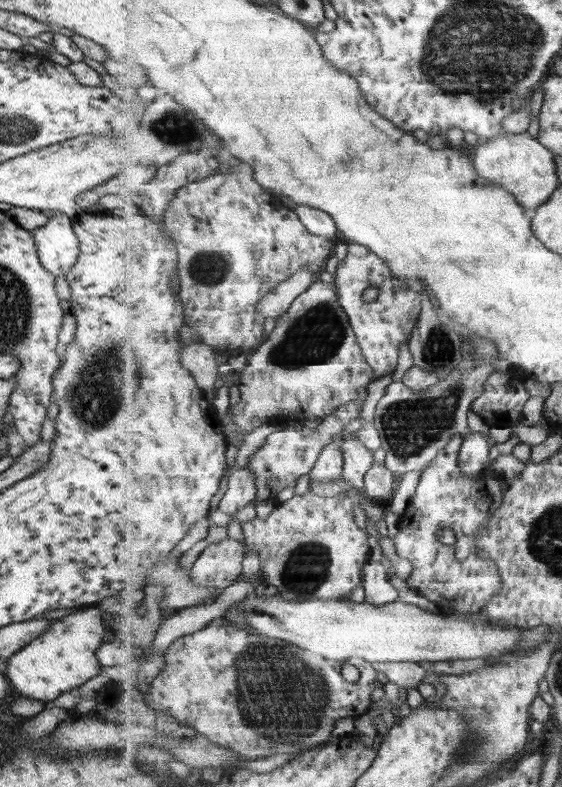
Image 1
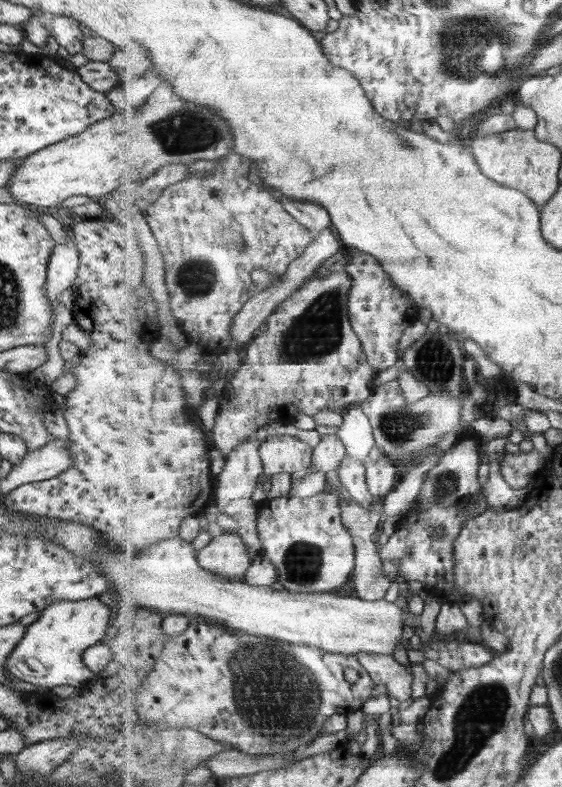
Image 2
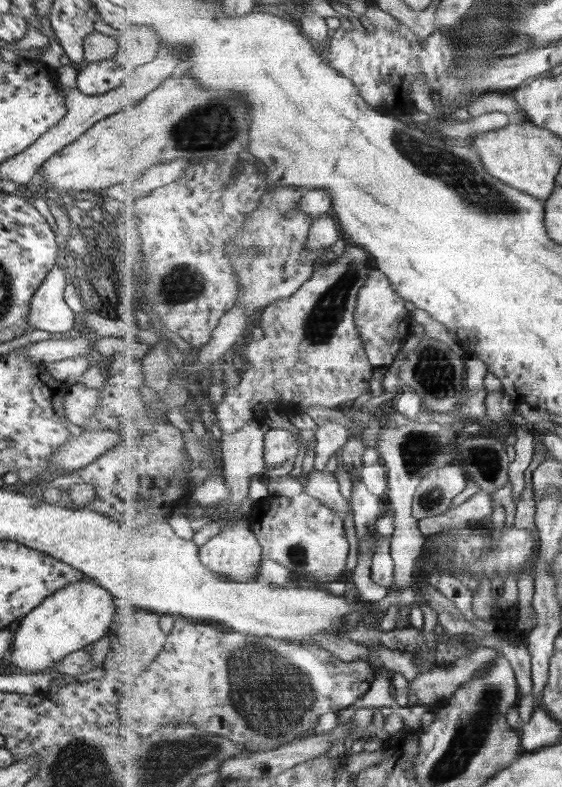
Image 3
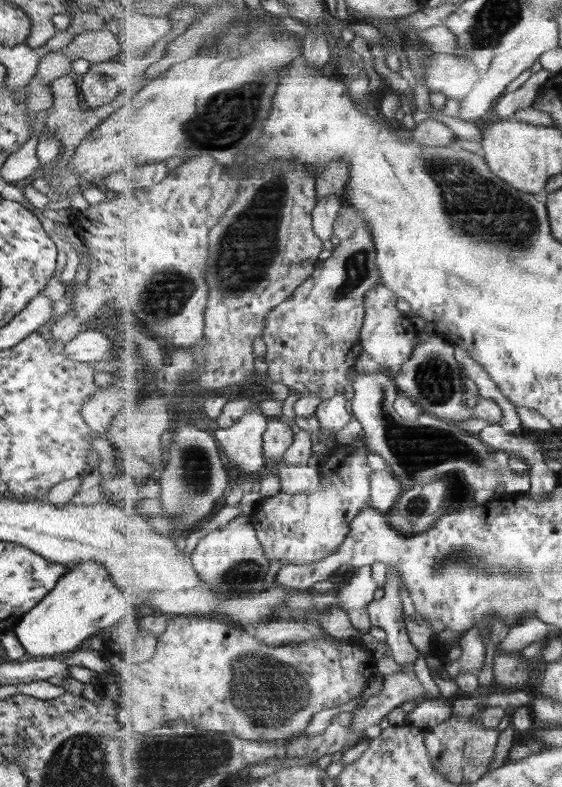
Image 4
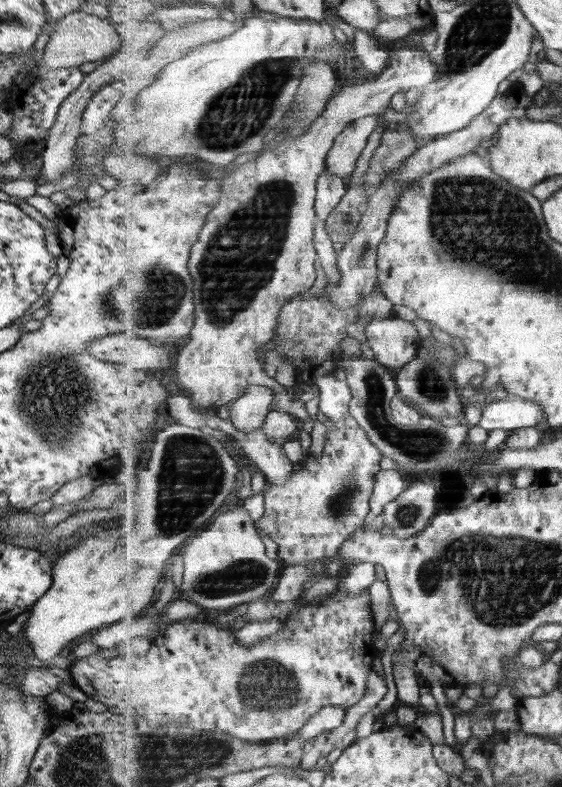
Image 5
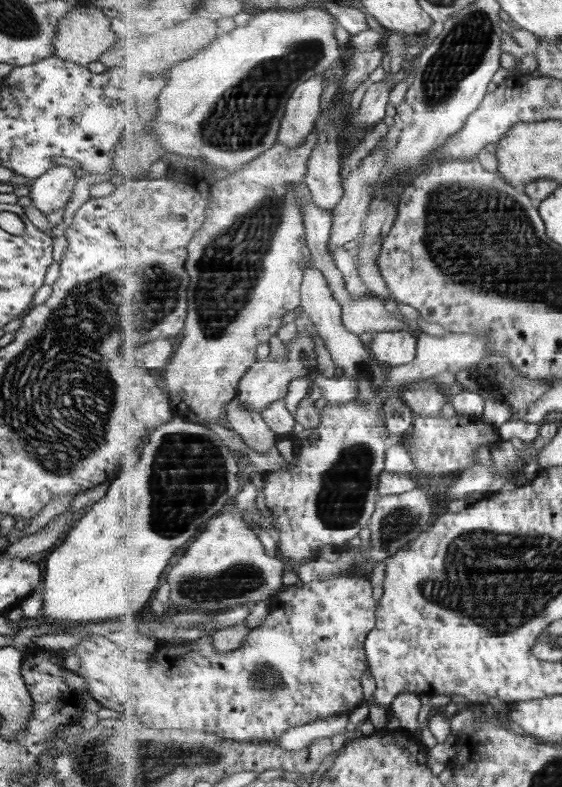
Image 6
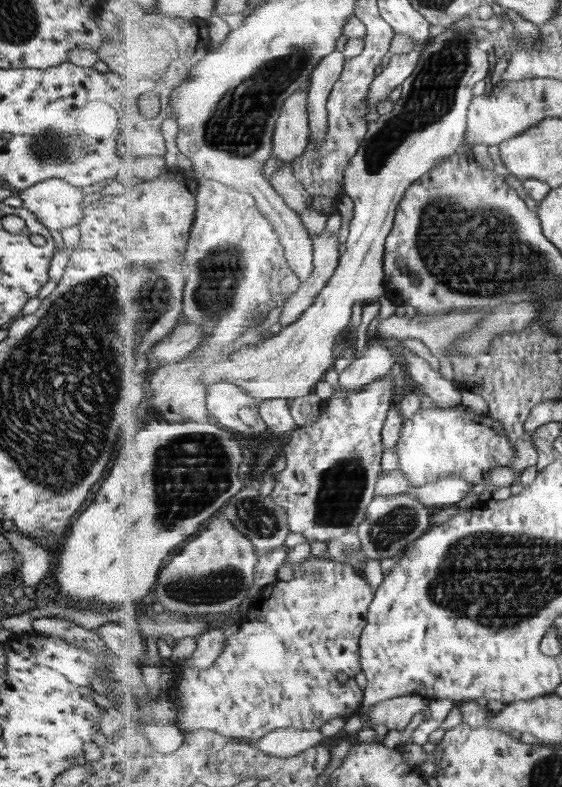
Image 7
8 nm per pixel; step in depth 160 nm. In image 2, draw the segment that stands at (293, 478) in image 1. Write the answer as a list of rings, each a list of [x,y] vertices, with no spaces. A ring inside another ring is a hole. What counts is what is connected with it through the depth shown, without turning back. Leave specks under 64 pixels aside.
[[[273,435],[260,444],[260,457],[267,476],[299,472],[312,466],[314,448],[290,435]]]

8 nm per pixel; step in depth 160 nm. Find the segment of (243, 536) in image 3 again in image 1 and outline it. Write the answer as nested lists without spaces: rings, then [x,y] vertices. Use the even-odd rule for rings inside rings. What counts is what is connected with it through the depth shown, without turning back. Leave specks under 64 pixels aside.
[[[229,538],[210,544],[192,568],[192,578],[199,586],[225,589],[243,574],[247,546]]]

